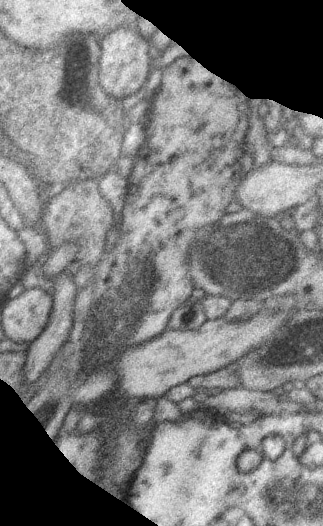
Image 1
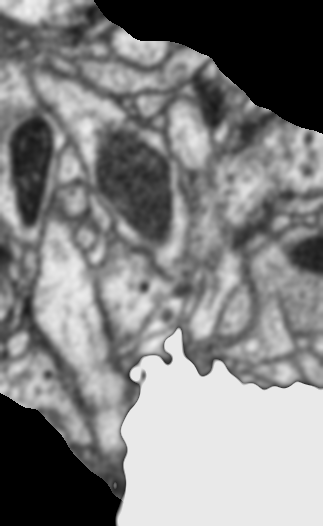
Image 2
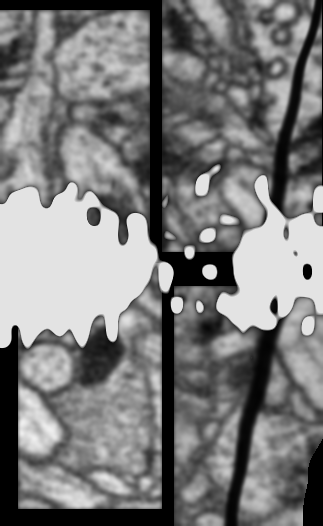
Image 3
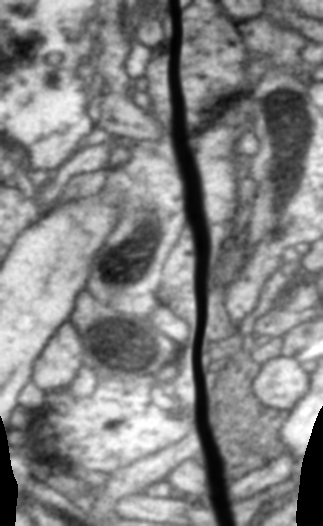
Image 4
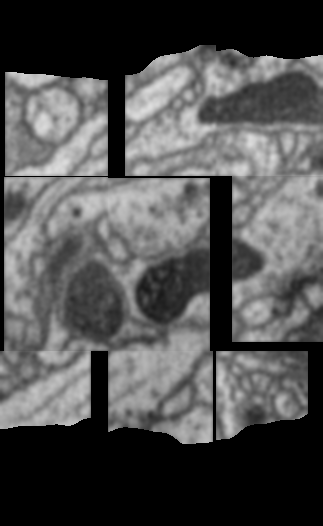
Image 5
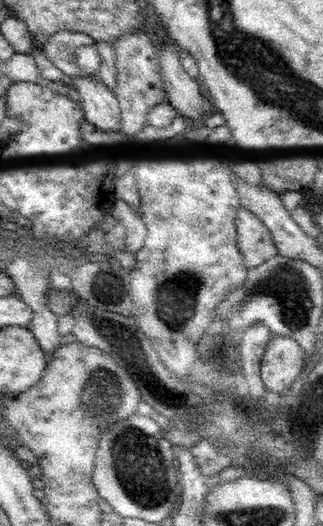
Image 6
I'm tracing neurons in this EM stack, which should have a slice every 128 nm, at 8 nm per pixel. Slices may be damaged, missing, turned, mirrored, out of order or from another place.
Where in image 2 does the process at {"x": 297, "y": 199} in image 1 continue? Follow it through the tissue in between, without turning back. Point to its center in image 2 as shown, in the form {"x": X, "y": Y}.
{"x": 187, "y": 133}

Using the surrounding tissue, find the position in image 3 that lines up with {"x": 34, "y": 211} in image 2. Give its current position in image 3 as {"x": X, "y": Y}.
{"x": 207, "y": 121}

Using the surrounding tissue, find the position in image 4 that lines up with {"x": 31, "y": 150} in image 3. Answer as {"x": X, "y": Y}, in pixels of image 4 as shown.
{"x": 284, "y": 139}

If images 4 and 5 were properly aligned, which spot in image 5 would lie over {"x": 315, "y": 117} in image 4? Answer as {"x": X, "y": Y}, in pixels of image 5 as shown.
{"x": 309, "y": 79}

